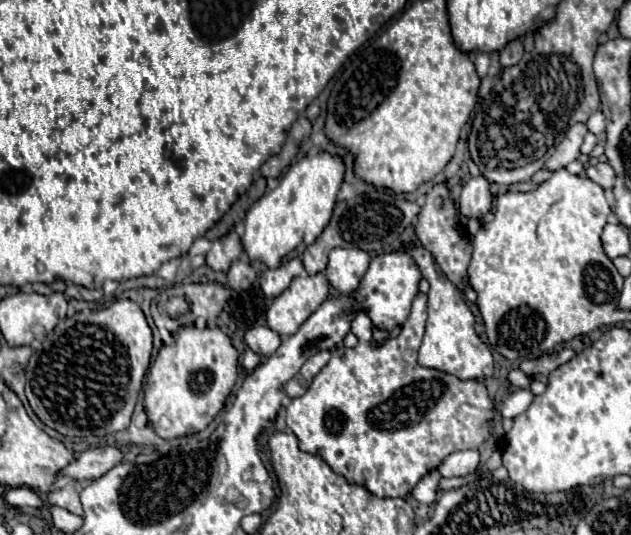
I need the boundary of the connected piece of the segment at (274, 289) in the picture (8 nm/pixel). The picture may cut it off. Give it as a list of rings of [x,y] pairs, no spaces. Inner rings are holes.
[[[298,257],[290,259],[288,263],[284,263],[276,269],[266,269],[260,275],[260,285],[262,285],[264,295],[268,295],[270,299],[280,295],[280,291],[284,291],[288,287],[288,283],[298,275],[304,275],[304,265]]]

